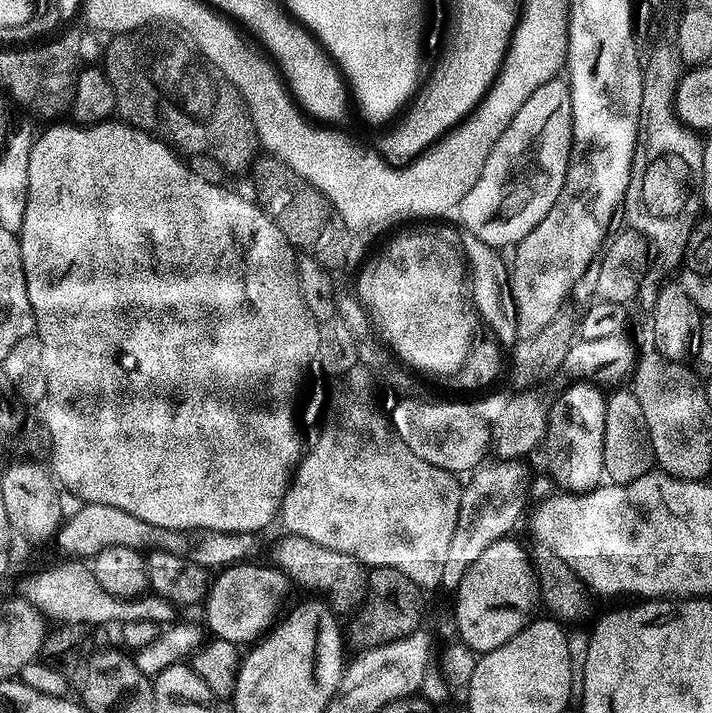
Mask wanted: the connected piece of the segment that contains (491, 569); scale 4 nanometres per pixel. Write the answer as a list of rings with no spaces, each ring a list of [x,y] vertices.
[[[509,539],[488,545],[482,556],[465,570],[460,587],[454,592],[454,613],[462,643],[476,654],[502,646],[530,622],[532,599],[538,596],[538,584],[529,559]]]

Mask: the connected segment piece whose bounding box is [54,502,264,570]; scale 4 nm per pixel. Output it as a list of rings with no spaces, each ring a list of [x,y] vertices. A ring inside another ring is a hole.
[[[84,502],[79,506],[81,508],[73,516],[71,513],[61,523],[54,536],[54,542],[62,542],[59,551],[64,553],[65,550],[72,550],[72,558],[91,558],[104,548],[131,548],[166,552],[186,562],[194,562],[205,570],[223,570],[232,564],[242,564],[259,557],[256,555],[264,548],[263,542],[259,540],[261,537],[255,532],[227,532],[205,528],[170,530],[162,526],[150,526],[150,522],[142,522],[142,518],[134,518],[134,514],[118,506],[106,506],[106,502]]]

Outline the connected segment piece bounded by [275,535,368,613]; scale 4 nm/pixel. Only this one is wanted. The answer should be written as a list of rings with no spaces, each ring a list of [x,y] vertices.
[[[289,535],[287,539],[288,544],[277,552],[275,563],[293,585],[302,584],[314,591],[311,593],[319,594],[330,605],[333,613],[352,612],[355,608],[357,611],[363,605],[368,594],[368,572],[365,565],[359,564],[350,554],[342,554],[338,550],[326,550],[326,546],[318,546],[301,536]]]

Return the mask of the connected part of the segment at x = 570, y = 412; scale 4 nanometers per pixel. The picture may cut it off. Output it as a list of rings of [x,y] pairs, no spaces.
[[[572,382],[564,393],[557,395],[549,412],[548,431],[542,443],[543,451],[548,451],[548,470],[553,485],[568,494],[579,494],[589,491],[605,479],[602,462],[602,438],[606,430],[605,393],[600,393],[592,382]]]

